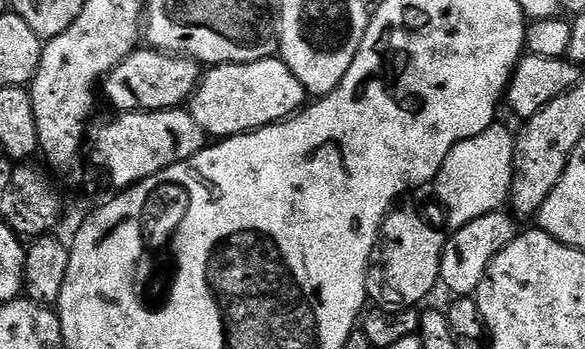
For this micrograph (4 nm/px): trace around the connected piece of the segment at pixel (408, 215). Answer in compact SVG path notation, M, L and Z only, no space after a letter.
M388 212L375 239L375 249L367 264L367 294L370 303L387 310L413 308L436 287L440 287L439 271L443 257L444 233L426 224L415 212Z

